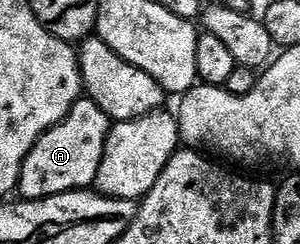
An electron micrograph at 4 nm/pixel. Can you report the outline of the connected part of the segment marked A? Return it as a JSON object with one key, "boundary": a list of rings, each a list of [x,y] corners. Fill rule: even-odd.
{"boundary":[[[81,99],[74,103],[74,107],[58,124],[47,129],[45,133],[36,140],[34,147],[26,155],[20,172],[20,183],[18,193],[25,201],[41,201],[43,197],[53,197],[63,193],[75,193],[87,190],[95,186],[98,167],[102,163],[102,155],[106,147],[110,119],[90,99]]]}

